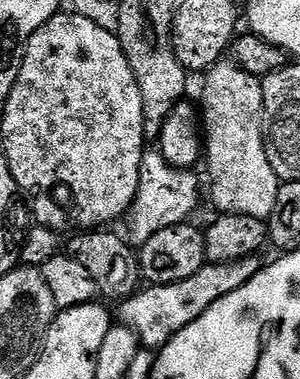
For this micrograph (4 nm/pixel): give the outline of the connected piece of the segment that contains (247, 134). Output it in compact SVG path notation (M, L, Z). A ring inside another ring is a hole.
M228 60L213 66L205 78L202 134L212 177L212 202L220 214L271 219L282 183L264 147L266 115L261 79Z

